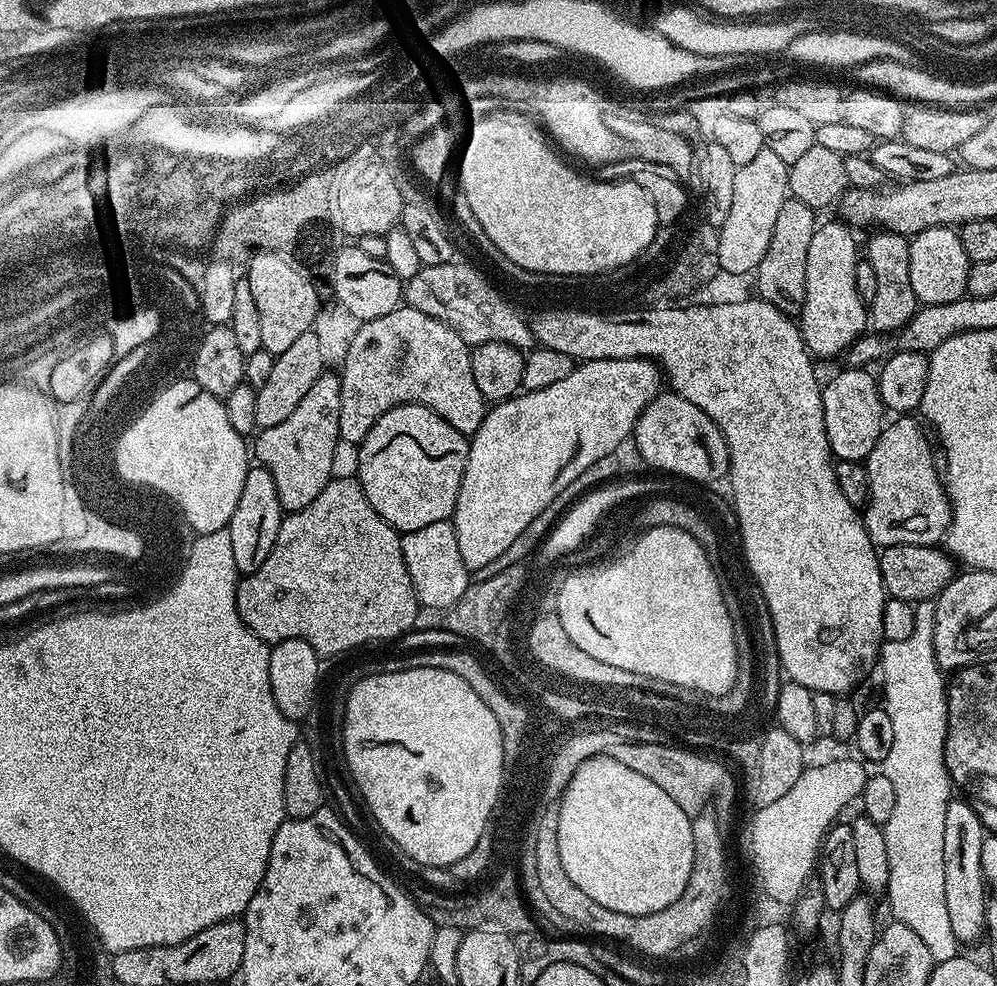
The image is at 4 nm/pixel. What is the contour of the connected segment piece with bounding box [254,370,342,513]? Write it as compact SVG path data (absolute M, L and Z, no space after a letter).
M325 371L323 376L310 386L310 391L304 395L302 402L298 402L298 407L290 414L290 418L285 418L278 422L278 426L261 428L255 433L256 448L254 444L254 456L258 459L259 467L265 468L266 471L274 478L274 486L278 490L278 502L285 513L297 512L302 510L302 506L310 506L318 494L334 478L332 472L332 463L336 460L336 444L340 440L340 431L338 430L338 414L340 413L340 403L342 394L340 393L340 377L335 371Z

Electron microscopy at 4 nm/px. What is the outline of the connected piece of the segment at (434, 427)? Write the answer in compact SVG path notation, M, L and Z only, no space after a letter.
M399 404L397 408L392 408L386 414L382 414L382 418L378 418L378 422L374 422L374 426L370 430L370 434L366 434L366 438L358 445L360 452L356 456L355 475L358 477L362 490L366 494L366 498L370 502L370 506L374 506L374 510L379 516L397 532L403 534L405 532L413 532L414 530L422 530L422 526L430 526L430 522L442 522L451 517L452 511L456 509L458 502L458 490L462 486L462 478L466 470L466 462L468 461L469 437L462 435L458 430L454 430L454 426L450 426L441 416L434 414L434 410L430 410L421 404Z

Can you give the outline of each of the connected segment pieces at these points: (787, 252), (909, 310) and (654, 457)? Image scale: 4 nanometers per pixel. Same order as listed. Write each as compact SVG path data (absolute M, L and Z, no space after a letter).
M789 199L782 202L782 210L774 222L774 234L770 234L770 246L762 254L762 262L754 271L759 299L770 302L780 312L799 314L806 298L806 254L810 254L810 238L818 223L817 209L806 202Z
M876 230L868 240L866 258L874 266L874 302L867 304L867 323L876 334L895 334L914 318L918 301L910 286L910 240L897 232Z
M661 391L642 410L636 419L634 443L650 469L669 472L684 480L697 480L708 484L711 480L723 481L728 474L728 447L722 430L694 402L686 402L677 392Z

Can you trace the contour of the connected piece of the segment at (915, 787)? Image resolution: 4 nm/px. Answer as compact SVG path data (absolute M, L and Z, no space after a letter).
M921 600L915 605L916 613L914 614L914 634L910 634L910 638L906 638L906 642L890 642L884 640L880 645L880 654L878 657L878 672L884 675L884 700L882 706L890 714L890 722L894 726L894 742L890 745L890 754L886 754L886 758L882 761L882 774L886 778L890 778L890 783L894 786L894 811L890 813L890 818L882 827L886 834L886 855L890 858L890 882L886 899L892 907L892 912L897 921L906 926L910 926L910 930L914 930L914 934L918 934L918 938L922 938L924 943L930 950L933 961L939 962L949 960L958 955L958 941L954 938L954 930L950 927L950 910L946 910L946 878L944 877L944 867L942 866L942 834L946 827L946 806L954 799L954 785L952 779L948 776L948 771L944 765L944 743L946 742L946 726L948 725L948 689L946 687L946 676L942 671L936 655L934 654L934 614L936 606L932 600Z

